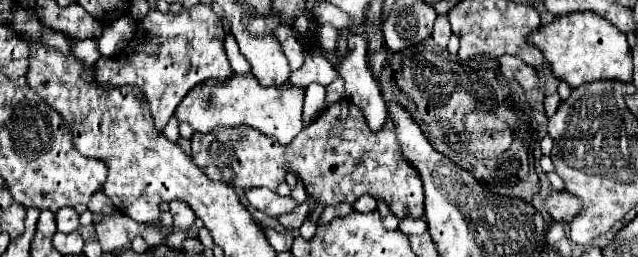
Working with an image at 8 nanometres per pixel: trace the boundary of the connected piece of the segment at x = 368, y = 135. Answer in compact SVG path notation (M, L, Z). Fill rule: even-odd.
M344 104L348 108L326 108L316 120L312 120L302 134L298 134L288 146L278 144L274 138L264 136L262 132L250 128L250 126L236 126L236 128L214 128L208 134L194 132L190 142L192 142L192 160L196 166L204 170L204 174L210 180L224 180L234 188L254 188L254 186L266 186L272 191L276 191L278 186L284 182L286 176L282 172L294 172L308 194L308 200L302 202L300 206L294 208L294 212L282 214L278 222L286 230L298 230L304 218L310 212L310 202L320 204L320 206L338 206L342 202L354 204L360 196L370 194L376 200L384 200L390 208L390 212L396 218L422 218L424 216L424 188L422 188L422 178L418 172L414 172L414 166L402 156L398 148L398 138L394 132L394 120L390 116L386 118L386 128L382 132L370 132L370 126L366 124L366 118L362 116L360 108L354 108L354 104Z

